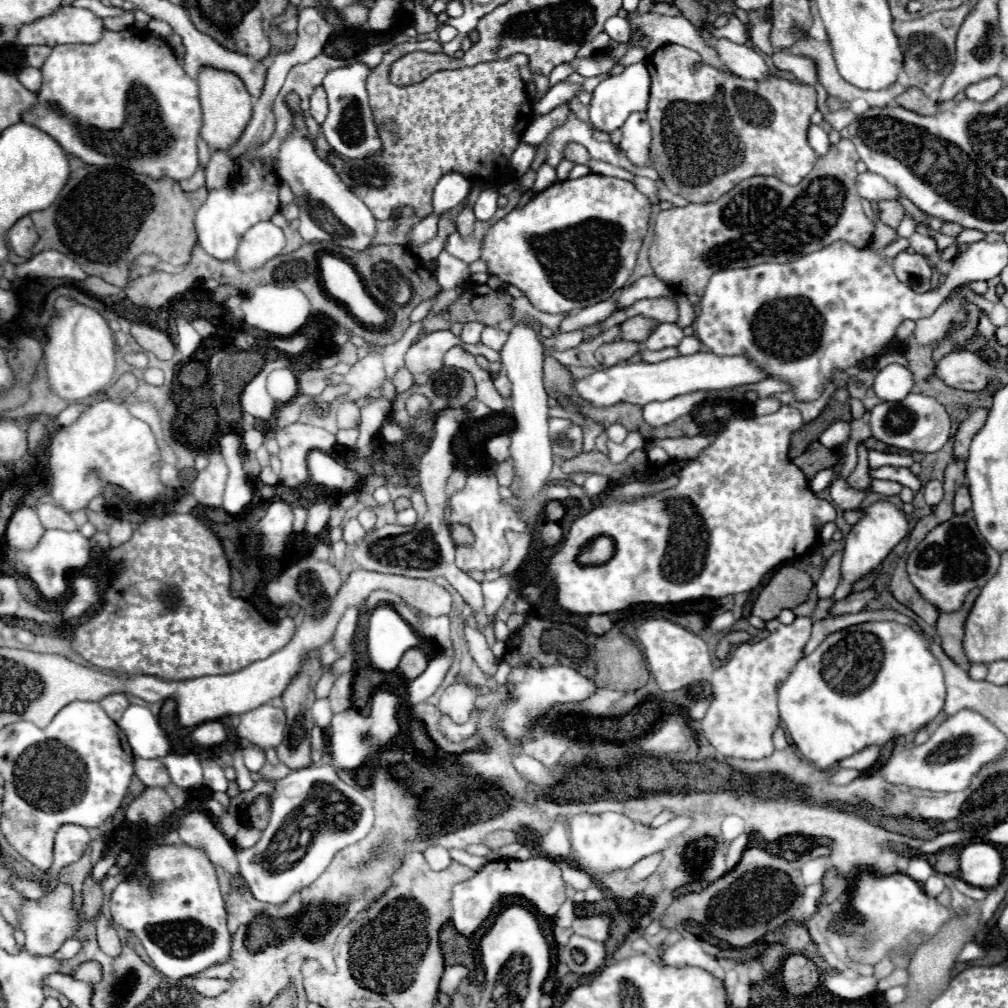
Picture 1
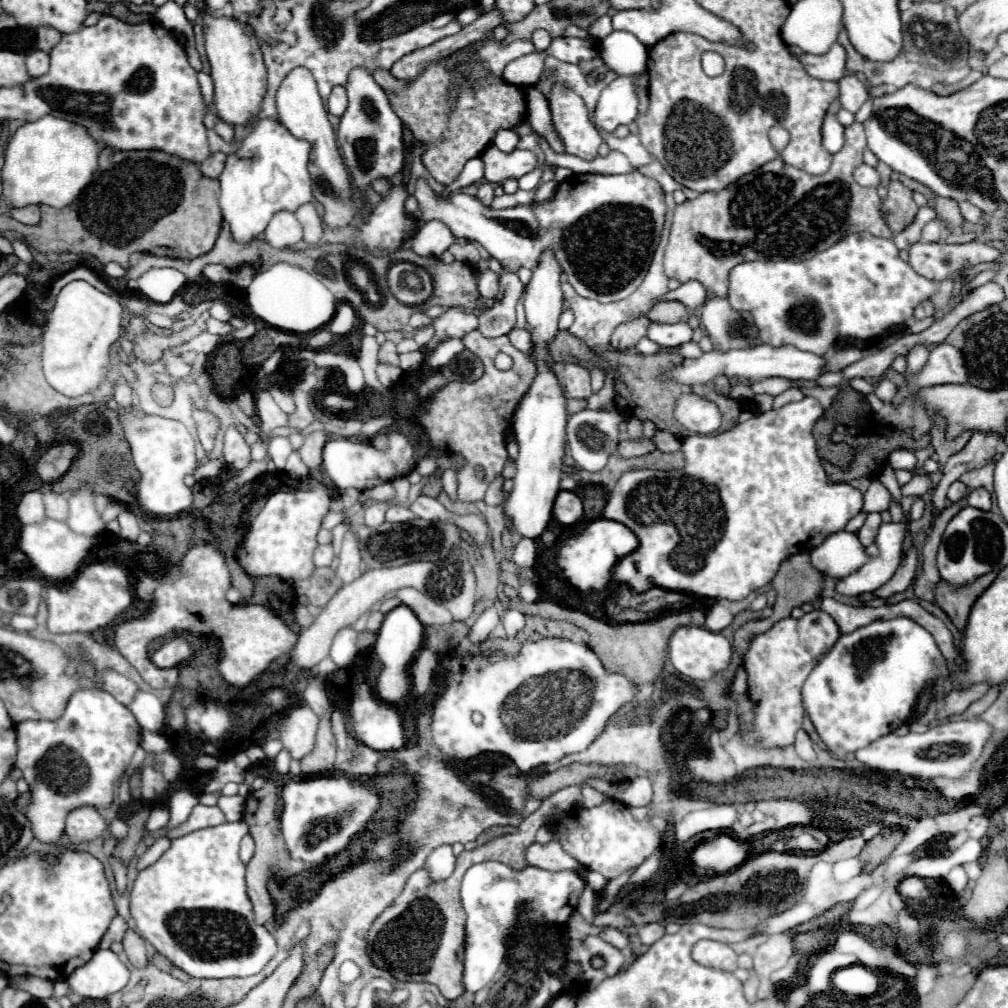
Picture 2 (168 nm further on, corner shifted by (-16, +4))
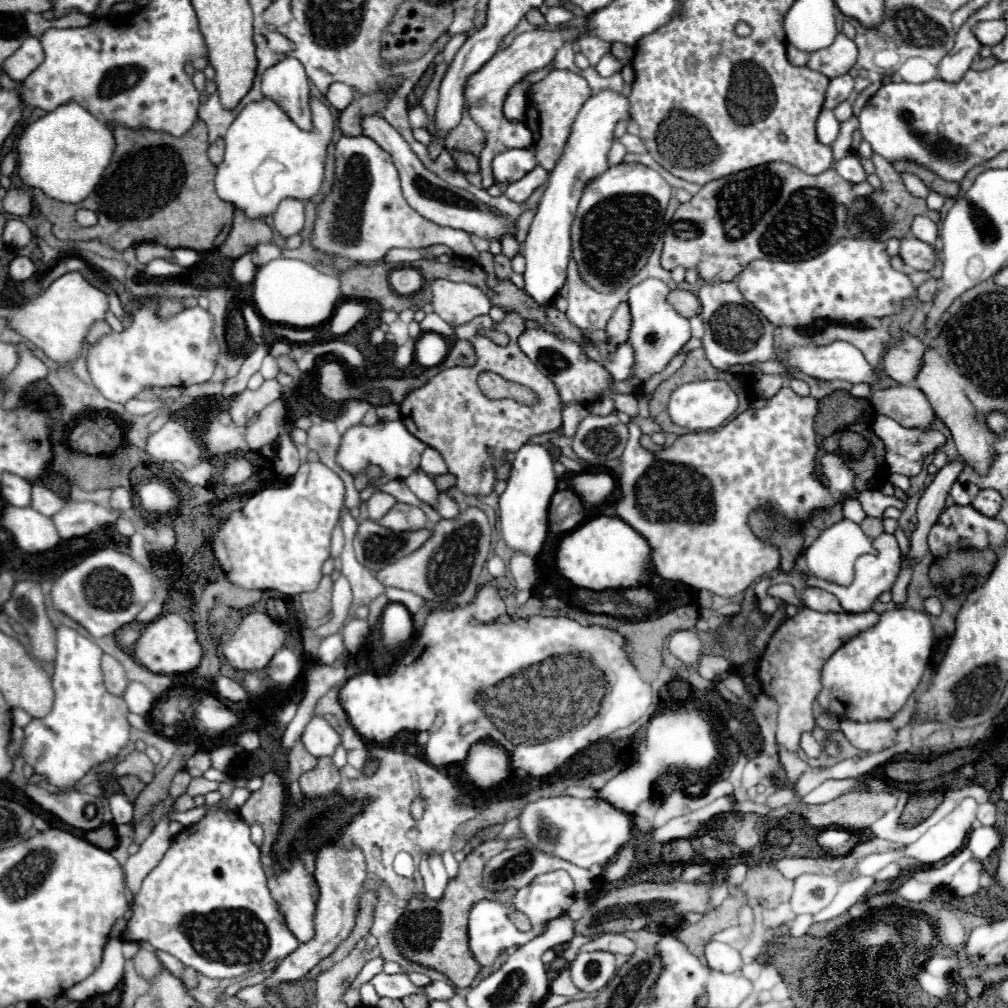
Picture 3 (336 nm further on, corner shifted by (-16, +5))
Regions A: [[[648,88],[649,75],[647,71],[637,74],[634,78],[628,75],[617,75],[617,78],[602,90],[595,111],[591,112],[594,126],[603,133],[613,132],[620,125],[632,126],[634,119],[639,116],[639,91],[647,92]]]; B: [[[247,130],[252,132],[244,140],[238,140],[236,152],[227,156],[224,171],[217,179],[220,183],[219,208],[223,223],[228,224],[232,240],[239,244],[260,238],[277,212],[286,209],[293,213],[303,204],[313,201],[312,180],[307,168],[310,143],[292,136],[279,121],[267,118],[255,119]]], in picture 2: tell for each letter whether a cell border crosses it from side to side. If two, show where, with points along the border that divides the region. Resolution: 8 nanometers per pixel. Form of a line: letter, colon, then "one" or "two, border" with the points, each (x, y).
A: one
B: one

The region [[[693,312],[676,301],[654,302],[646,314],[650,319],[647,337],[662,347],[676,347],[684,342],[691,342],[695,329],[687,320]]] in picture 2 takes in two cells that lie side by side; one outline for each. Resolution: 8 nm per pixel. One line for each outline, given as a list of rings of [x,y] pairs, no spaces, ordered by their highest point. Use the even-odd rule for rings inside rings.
[[[661,301],[654,302],[646,317],[658,324],[675,324],[677,322],[687,322],[692,313],[680,302]]]
[[[651,321],[647,337],[653,343],[661,344],[662,347],[676,347],[684,342],[691,342],[695,329],[687,322],[677,322],[675,324],[658,324]]]

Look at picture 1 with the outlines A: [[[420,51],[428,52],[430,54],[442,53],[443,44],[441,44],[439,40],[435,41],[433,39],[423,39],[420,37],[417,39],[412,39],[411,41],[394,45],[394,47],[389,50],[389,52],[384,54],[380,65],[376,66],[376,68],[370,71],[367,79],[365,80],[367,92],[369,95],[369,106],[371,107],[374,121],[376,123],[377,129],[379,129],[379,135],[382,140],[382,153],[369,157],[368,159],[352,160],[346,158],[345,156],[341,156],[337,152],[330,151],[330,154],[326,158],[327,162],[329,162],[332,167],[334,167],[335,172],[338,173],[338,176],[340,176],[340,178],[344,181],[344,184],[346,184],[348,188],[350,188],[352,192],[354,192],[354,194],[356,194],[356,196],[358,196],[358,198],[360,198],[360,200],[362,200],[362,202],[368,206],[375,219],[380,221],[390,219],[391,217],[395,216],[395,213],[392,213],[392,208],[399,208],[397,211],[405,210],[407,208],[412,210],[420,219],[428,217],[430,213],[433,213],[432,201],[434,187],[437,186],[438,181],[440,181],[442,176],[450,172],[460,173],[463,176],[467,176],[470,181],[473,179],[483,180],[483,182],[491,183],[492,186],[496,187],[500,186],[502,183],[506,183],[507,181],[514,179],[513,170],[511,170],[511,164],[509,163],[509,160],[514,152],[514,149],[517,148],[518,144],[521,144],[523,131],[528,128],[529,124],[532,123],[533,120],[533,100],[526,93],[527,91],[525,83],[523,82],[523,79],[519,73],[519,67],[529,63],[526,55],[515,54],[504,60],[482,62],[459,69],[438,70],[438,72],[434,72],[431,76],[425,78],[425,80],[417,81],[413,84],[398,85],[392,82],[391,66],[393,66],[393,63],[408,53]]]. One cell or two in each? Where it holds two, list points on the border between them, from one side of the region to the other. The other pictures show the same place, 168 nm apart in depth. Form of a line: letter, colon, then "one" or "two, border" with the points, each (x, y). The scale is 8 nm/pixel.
A: one

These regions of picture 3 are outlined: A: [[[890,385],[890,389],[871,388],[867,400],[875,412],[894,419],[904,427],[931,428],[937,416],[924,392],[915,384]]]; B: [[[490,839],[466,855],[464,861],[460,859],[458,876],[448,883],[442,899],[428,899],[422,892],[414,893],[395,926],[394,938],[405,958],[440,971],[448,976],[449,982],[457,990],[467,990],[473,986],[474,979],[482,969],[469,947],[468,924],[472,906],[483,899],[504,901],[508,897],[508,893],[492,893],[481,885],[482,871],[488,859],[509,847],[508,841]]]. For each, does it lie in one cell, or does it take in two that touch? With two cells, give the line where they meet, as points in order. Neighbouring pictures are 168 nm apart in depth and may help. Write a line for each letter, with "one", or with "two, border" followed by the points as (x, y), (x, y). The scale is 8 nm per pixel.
A: one
B: one

